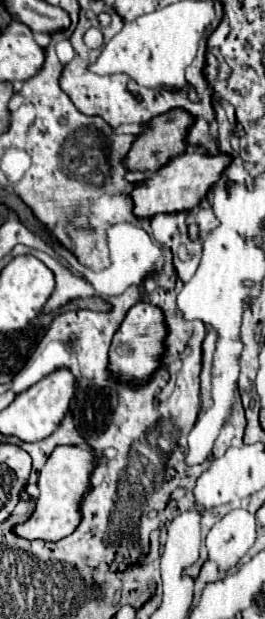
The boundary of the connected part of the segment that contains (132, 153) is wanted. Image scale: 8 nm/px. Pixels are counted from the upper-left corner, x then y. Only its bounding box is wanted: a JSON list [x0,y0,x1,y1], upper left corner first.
[123,109,193,171]

